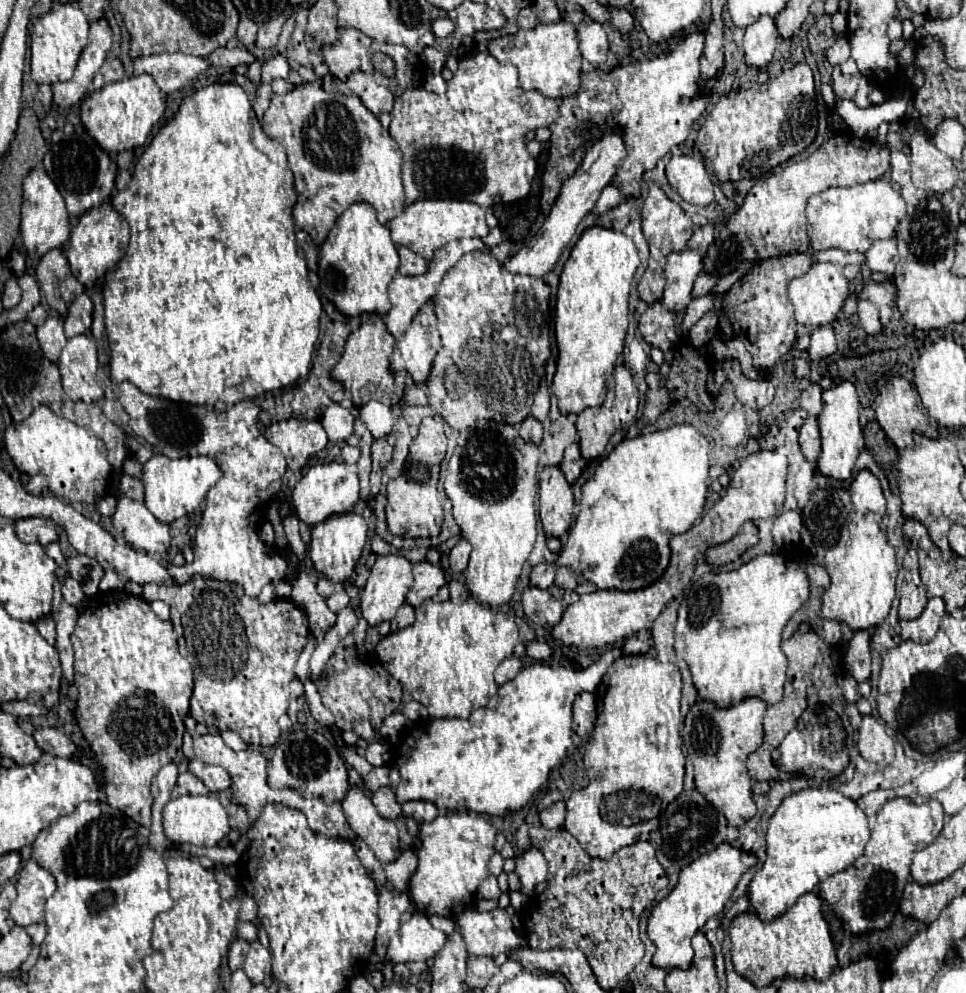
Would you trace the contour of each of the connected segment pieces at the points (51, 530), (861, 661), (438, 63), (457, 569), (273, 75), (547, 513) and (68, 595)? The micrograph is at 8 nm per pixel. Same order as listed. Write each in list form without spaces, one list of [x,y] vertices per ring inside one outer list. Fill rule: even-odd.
[[[44,517],[18,519],[18,521],[16,521],[16,535],[18,535],[18,539],[24,541],[24,543],[48,545],[48,543],[58,541],[56,525],[52,523],[52,519],[44,519]]]
[[[856,631],[848,643],[844,667],[858,683],[870,677],[870,635],[868,631]]]
[[[426,47],[424,49],[424,61],[428,63],[428,67],[432,67],[432,69],[436,69],[440,73],[444,69],[444,65],[446,65],[446,55],[442,51],[434,49],[434,47]]]
[[[460,539],[460,541],[452,547],[452,551],[450,551],[450,555],[448,555],[448,561],[450,561],[450,569],[452,569],[454,573],[462,573],[462,571],[466,569],[468,559],[470,559],[470,551],[472,551],[472,547],[470,547],[470,543],[468,543],[466,539]]]
[[[274,55],[272,59],[264,61],[262,65],[262,83],[272,83],[272,79],[288,79],[288,61],[284,55]]]
[[[544,467],[540,471],[540,521],[544,533],[562,537],[572,525],[574,493],[560,467]]]
[[[68,577],[64,583],[62,583],[62,595],[64,595],[64,601],[70,603],[70,605],[78,605],[82,599],[84,599],[84,593],[82,593],[82,587],[76,579]]]

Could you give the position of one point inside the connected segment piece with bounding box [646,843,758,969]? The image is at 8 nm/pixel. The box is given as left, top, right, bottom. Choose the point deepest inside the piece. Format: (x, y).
(704, 887)

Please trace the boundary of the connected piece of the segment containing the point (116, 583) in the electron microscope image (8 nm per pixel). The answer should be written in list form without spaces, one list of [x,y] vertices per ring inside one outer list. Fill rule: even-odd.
[[[106,571],[104,577],[102,577],[102,581],[100,581],[100,585],[98,585],[100,591],[114,591],[118,587],[120,587],[120,579],[118,579],[116,571]]]

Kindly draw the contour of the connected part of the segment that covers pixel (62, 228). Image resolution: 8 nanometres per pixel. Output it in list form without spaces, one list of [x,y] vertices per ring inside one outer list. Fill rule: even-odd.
[[[32,169],[24,179],[24,195],[22,195],[22,221],[20,221],[20,237],[26,253],[32,259],[40,259],[50,249],[62,247],[70,239],[70,217],[64,205],[64,197],[60,195],[54,181],[48,177],[44,169]]]

